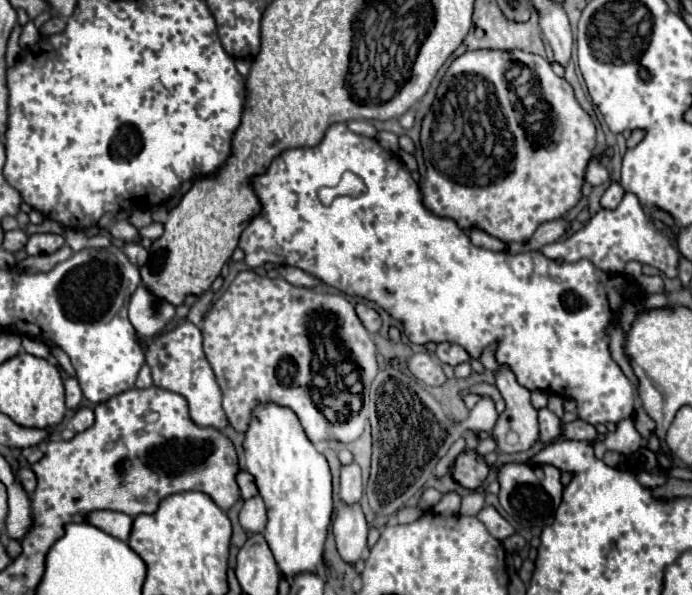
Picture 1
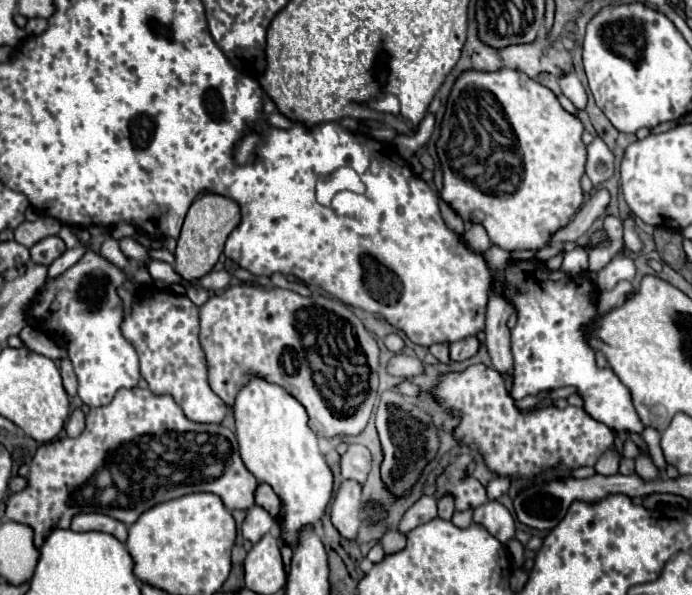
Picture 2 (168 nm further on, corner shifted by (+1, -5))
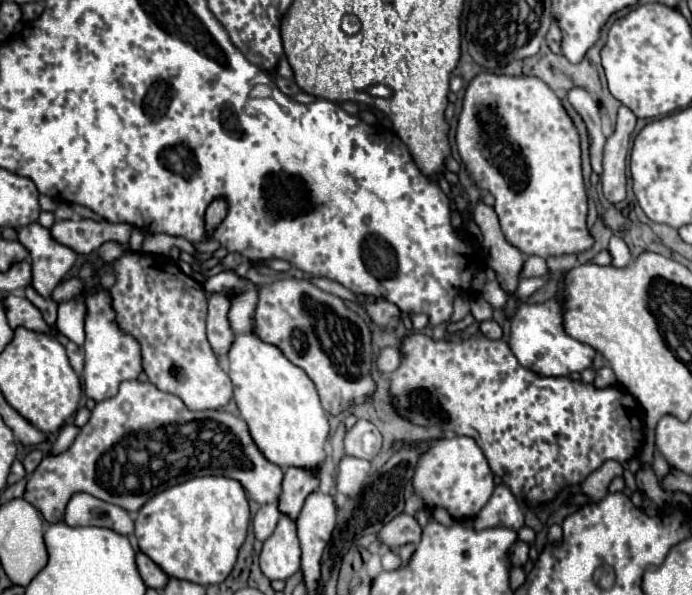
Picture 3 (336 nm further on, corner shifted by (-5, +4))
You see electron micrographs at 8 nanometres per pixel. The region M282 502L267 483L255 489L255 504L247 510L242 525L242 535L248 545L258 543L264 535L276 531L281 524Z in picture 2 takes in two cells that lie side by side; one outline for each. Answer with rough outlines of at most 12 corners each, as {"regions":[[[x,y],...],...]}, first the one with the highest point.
{"regions":[[[267,483],[255,489],[255,504],[281,524],[282,502]],[[254,504],[247,510],[242,535],[248,545],[276,531],[266,509]]]}

